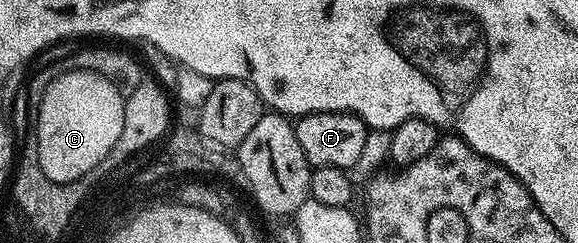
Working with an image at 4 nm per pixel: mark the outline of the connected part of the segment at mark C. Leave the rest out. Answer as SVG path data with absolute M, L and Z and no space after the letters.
M73 69L67 73L59 72L58 76L52 78L46 88L41 90L39 97L42 98L38 101L36 123L41 137L41 163L45 166L46 173L59 180L78 176L78 173L85 175L86 169L113 144L121 128L122 110L117 93L106 81L102 81L102 78L91 76L83 69Z

